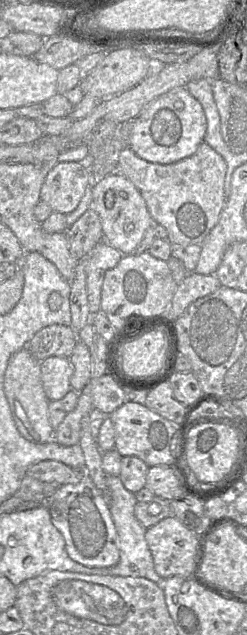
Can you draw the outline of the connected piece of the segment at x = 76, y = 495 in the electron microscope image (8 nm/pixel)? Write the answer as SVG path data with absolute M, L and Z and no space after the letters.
M86 474L78 483L63 484L47 500L52 524L62 534L69 557L84 566L107 568L119 561L117 532L102 492Z

